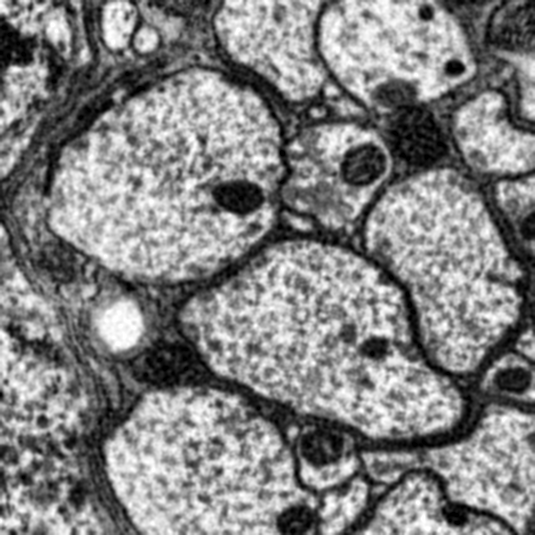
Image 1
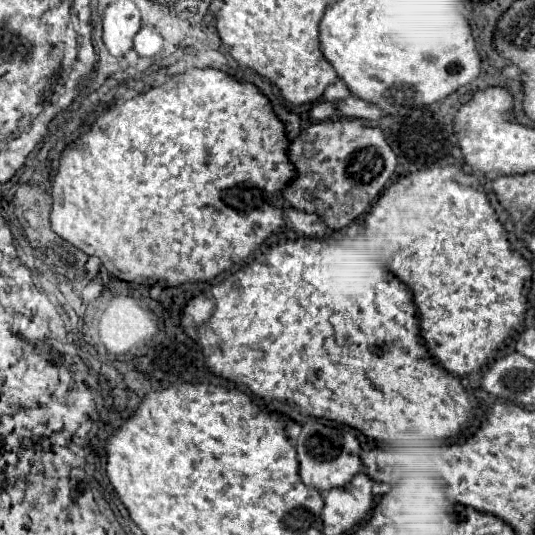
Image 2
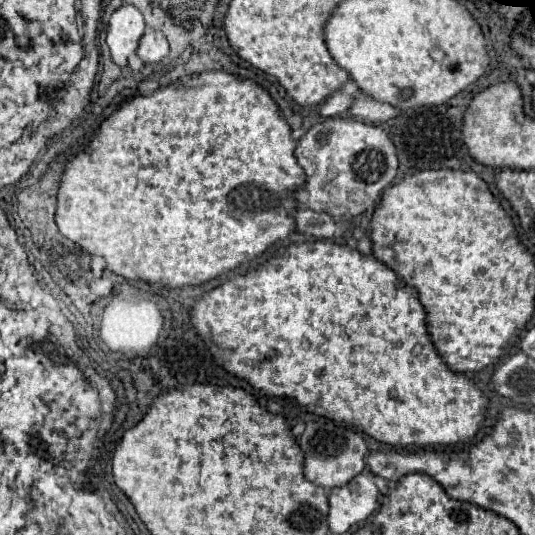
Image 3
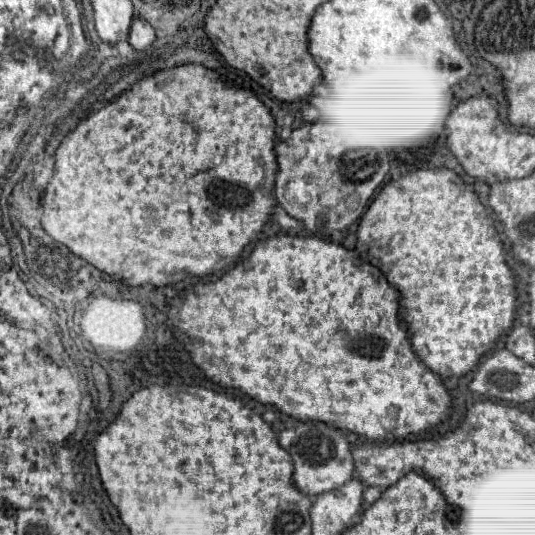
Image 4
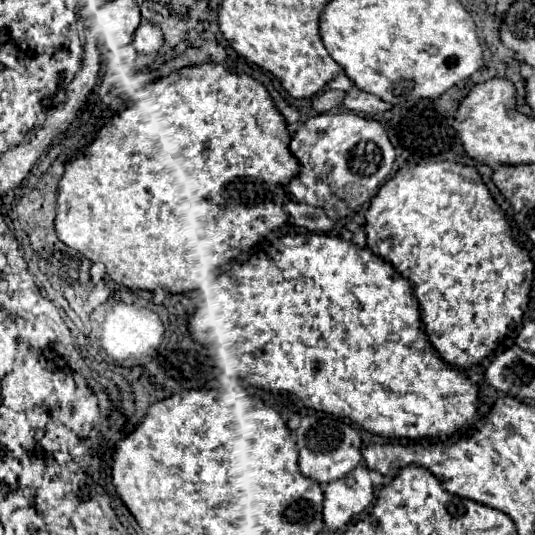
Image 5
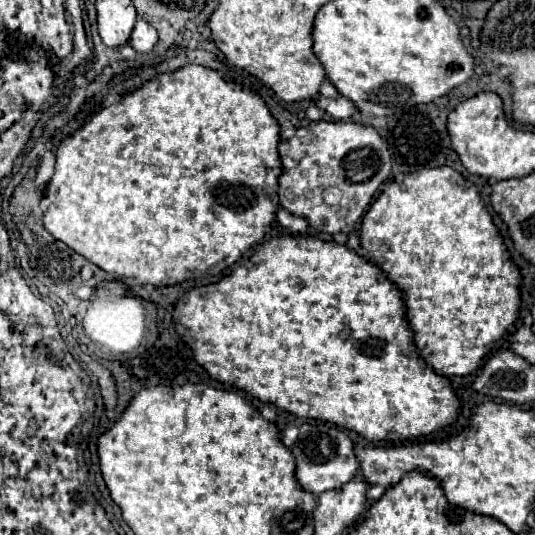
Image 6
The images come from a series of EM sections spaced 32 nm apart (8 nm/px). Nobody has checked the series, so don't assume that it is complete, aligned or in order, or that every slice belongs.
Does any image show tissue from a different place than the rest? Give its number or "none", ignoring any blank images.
none

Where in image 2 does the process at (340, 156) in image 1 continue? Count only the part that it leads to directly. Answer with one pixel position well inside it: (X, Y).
(342, 166)

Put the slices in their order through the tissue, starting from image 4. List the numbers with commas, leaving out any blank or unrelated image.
4, 6, 1, 2, 5, 3

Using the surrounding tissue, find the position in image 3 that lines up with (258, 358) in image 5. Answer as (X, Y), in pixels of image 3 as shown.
(260, 365)

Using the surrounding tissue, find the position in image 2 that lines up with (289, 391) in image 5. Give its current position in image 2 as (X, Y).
(291, 398)

